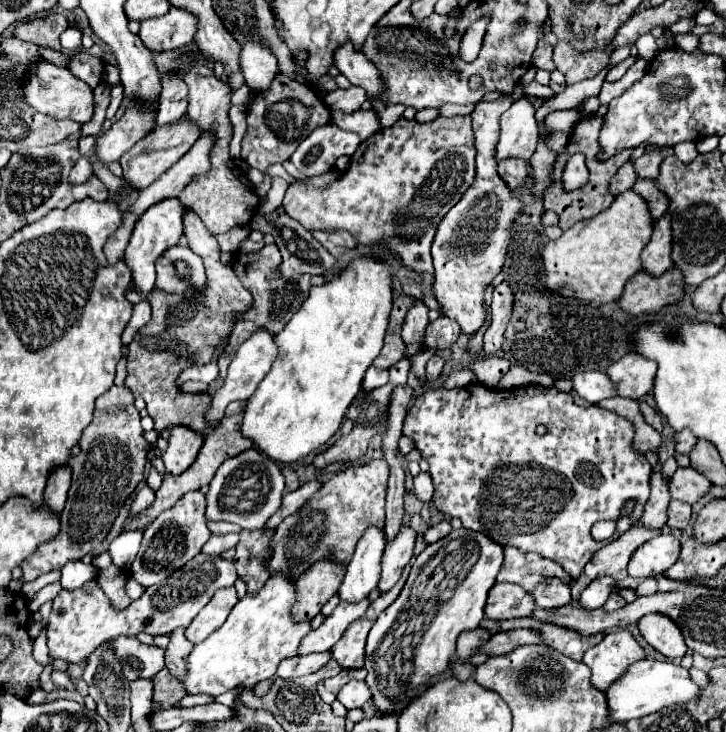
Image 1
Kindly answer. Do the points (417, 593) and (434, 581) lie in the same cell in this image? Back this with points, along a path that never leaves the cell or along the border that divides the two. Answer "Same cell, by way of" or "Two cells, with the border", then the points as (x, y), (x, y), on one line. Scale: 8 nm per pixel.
Same cell, by way of (422, 595)

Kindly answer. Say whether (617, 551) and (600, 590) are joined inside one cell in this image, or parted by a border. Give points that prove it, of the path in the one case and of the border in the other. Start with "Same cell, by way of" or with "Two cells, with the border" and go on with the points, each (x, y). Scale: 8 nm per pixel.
Two cells, with the border (574, 602), (580, 597), (584, 588), (597, 577), (612, 577), (614, 580), (619, 581)

